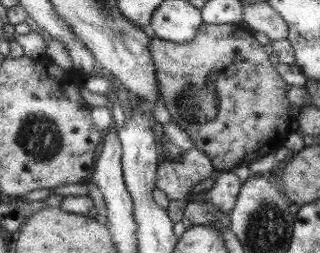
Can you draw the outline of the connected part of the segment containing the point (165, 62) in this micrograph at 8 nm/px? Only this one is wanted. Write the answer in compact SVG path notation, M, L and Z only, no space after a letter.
M204 24L199 27L199 31L196 37L190 43L174 43L167 42L163 39L158 39L154 36L150 36L150 52L152 63L155 64L155 76L158 80L158 90L159 94L164 100L165 108L170 115L170 120L172 123L177 124L190 138L193 142L193 146L207 155L207 158L211 160L211 166L217 172L220 171L230 171L236 167L240 167L243 163L248 163L250 160L259 159L277 151L282 148L286 136L290 134L290 116L288 116L288 110L290 110L290 104L286 100L286 90L288 90L289 85L282 82L282 78L276 74L274 66L270 64L268 60L268 54L264 52L264 46L260 46L248 32L240 30L238 25L232 24L222 24L222 25L212 25Z

